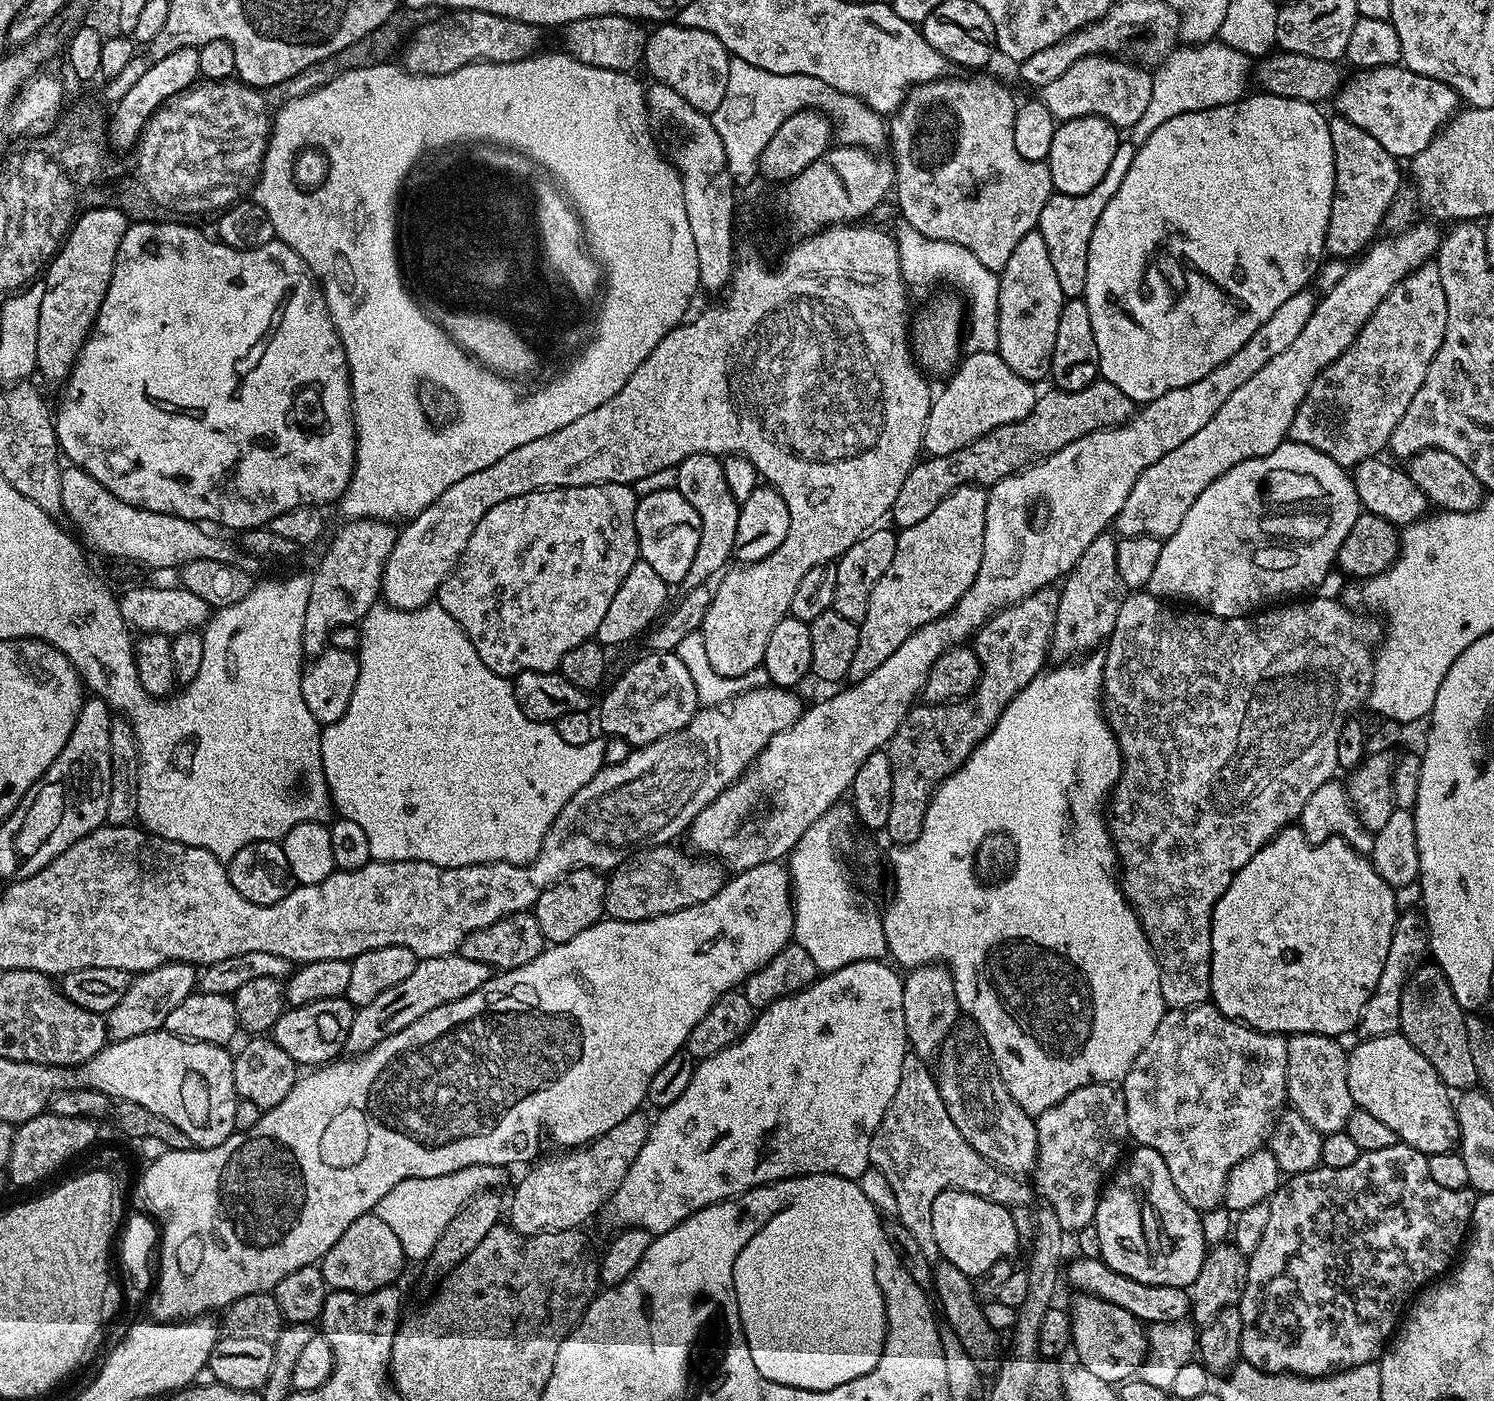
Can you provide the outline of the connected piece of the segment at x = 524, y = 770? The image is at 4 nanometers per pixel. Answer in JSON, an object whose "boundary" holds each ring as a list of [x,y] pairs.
{"boundary":[[[433,602],[424,608],[416,608],[407,612],[391,606],[371,608],[360,621],[360,646],[358,659],[360,661],[360,677],[358,686],[354,686],[354,698],[350,698],[350,706],[338,722],[323,725],[320,734],[320,757],[324,780],[328,783],[328,795],[332,798],[335,811],[350,822],[358,822],[362,826],[366,838],[370,842],[370,854],[373,861],[385,860],[417,860],[430,862],[443,868],[457,868],[471,864],[530,864],[540,853],[546,834],[558,818],[562,806],[582,790],[584,781],[592,780],[604,767],[604,740],[593,738],[586,746],[570,746],[570,742],[562,742],[558,738],[555,727],[542,720],[531,720],[522,714],[512,689],[513,681],[507,676],[494,674],[478,658],[478,650],[470,642],[470,638],[446,614],[439,602]]]}

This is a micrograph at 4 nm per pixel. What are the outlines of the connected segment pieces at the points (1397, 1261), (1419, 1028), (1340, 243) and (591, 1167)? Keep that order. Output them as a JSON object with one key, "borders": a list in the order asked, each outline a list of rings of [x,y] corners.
{"borders":[[[[1399,1142],[1394,1146],[1386,1146],[1386,1150],[1361,1152],[1359,1158],[1350,1162],[1350,1166],[1341,1168],[1321,1166],[1309,1172],[1289,1175],[1271,1196],[1270,1222],[1266,1226],[1265,1233],[1262,1234],[1262,1242],[1258,1242],[1255,1251],[1248,1256],[1248,1277],[1238,1305],[1242,1314],[1240,1355],[1243,1363],[1263,1372],[1283,1372],[1294,1376],[1314,1377],[1330,1376],[1334,1372],[1344,1372],[1354,1366],[1379,1361],[1416,1293],[1429,1282],[1444,1276],[1453,1267],[1469,1235],[1472,1208],[1476,1202],[1477,1197],[1471,1187],[1462,1190],[1442,1190],[1442,1186],[1438,1186],[1438,1182],[1430,1178],[1428,1157],[1411,1148],[1409,1144]]],[[[1435,962],[1421,963],[1404,985],[1399,1035],[1406,1037],[1414,1050],[1418,1050],[1418,1054],[1422,1054],[1422,1058],[1426,1058],[1430,1066],[1434,1066],[1438,1078],[1442,1078],[1442,1082],[1450,1090],[1467,1090],[1477,1083],[1476,1059],[1474,1054],[1470,1054],[1470,1038],[1466,1038],[1466,1013],[1458,998],[1454,998],[1454,990],[1446,974]]],[[[1333,115],[1328,129],[1336,173],[1324,251],[1329,257],[1348,262],[1359,257],[1377,239],[1376,231],[1381,231],[1394,198],[1402,191],[1400,168],[1396,165],[1397,157],[1391,156],[1372,135],[1354,126],[1345,116]]],[[[637,1110],[622,1118],[614,1130],[606,1130],[606,1134],[590,1144],[561,1151],[561,1156],[553,1160],[541,1159],[532,1166],[537,1168],[529,1167],[512,1196],[511,1228],[523,1236],[533,1236],[539,1232],[580,1228],[591,1216],[593,1219],[603,1208],[604,1201],[614,1194],[622,1178],[626,1178],[634,1158],[638,1158],[638,1150],[642,1150],[646,1142],[650,1120],[642,1113]]]]}

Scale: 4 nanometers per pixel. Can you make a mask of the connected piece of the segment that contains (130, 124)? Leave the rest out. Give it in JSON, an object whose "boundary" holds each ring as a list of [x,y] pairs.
{"boundary":[[[183,48],[174,50],[174,54],[166,54],[166,58],[154,60],[149,63],[146,74],[126,93],[111,109],[112,121],[106,124],[106,140],[109,145],[116,148],[131,149],[140,139],[140,132],[151,119],[152,115],[161,108],[169,96],[177,96],[179,92],[187,92],[189,88],[197,83],[200,76],[198,66],[199,48]]]}

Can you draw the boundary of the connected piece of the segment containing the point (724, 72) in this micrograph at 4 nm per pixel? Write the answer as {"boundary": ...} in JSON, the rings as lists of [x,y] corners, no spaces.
{"boundary":[[[664,22],[647,33],[644,42],[643,67],[648,67],[651,79],[658,84],[670,86],[690,106],[699,112],[718,110],[722,98],[726,98],[726,78],[730,74],[730,54],[706,30],[694,30],[679,22]]]}

